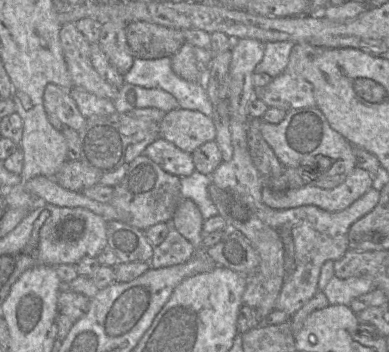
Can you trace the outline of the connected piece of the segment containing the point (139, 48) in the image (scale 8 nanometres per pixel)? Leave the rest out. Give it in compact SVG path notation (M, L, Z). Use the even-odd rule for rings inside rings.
M146 21L126 25L126 38L135 58L158 59L171 57L186 42L183 30Z

